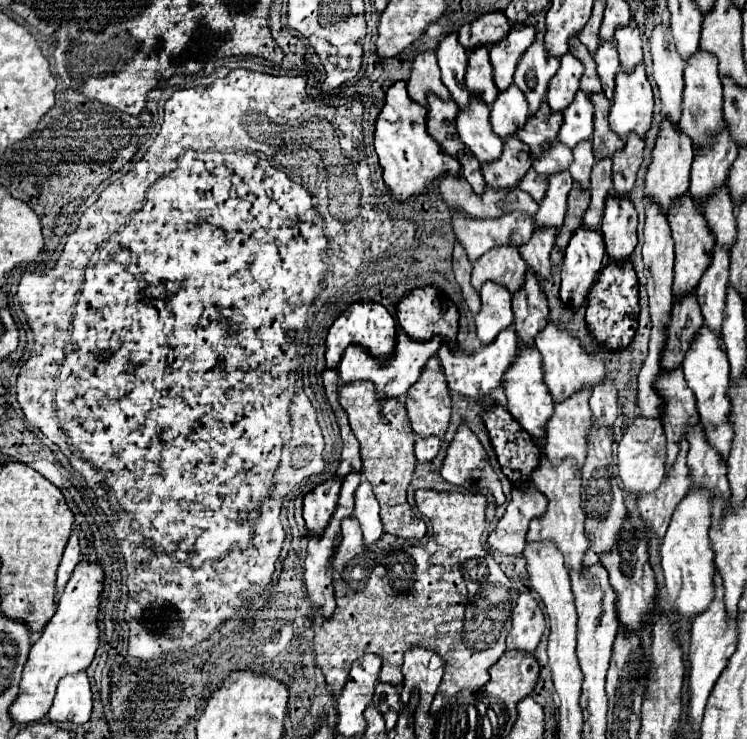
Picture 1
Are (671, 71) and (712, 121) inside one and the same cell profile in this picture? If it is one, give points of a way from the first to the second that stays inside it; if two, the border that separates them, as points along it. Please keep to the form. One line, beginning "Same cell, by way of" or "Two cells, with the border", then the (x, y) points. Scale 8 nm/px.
Two cells, with the border (678, 125), (682, 112), (681, 104), (682, 95), (684, 92), (683, 74), (686, 66), (685, 61)

